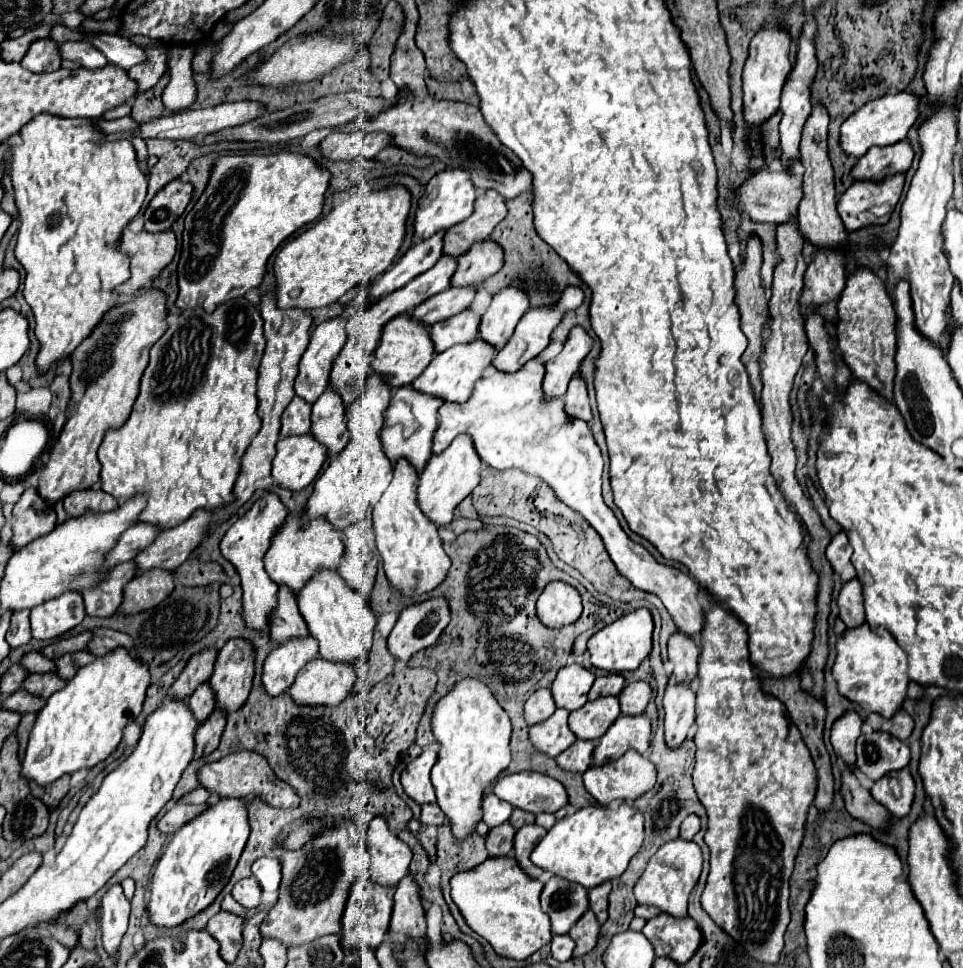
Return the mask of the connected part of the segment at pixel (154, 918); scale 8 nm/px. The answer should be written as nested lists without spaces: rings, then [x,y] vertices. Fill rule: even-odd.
[[[214,797],[202,815],[186,823],[172,837],[164,855],[156,863],[150,883],[150,899],[146,903],[150,923],[172,929],[212,905],[232,877],[248,835],[250,825],[244,799]]]

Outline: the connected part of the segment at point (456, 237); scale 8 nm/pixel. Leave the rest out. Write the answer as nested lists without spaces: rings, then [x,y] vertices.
[[[482,191],[476,197],[474,213],[464,223],[460,223],[460,227],[452,227],[452,231],[446,231],[442,255],[460,257],[470,251],[474,243],[486,241],[494,227],[504,219],[504,215],[504,197],[496,195],[496,191]]]

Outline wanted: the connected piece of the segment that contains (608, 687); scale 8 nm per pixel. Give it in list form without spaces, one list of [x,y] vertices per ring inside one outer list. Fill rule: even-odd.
[[[604,675],[598,677],[588,693],[588,699],[598,699],[598,697],[606,697],[606,695],[618,695],[624,689],[624,677],[622,675]]]

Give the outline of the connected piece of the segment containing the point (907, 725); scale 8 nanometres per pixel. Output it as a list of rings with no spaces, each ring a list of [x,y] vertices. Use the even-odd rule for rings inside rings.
[[[900,711],[900,715],[894,715],[892,719],[880,719],[880,715],[868,715],[866,725],[870,725],[874,731],[886,731],[900,741],[906,741],[914,729],[914,721],[906,711]]]

